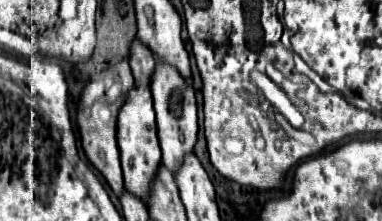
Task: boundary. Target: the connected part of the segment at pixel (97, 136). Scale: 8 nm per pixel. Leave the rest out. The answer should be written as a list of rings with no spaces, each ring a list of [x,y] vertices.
[[[126,61],[114,65],[108,71],[102,71],[92,77],[92,83],[86,85],[80,105],[78,105],[78,127],[82,135],[82,149],[88,161],[102,173],[112,191],[120,197],[124,191],[122,169],[120,169],[120,153],[116,143],[116,125],[118,125],[118,109],[122,109],[122,101],[126,101],[126,93],[132,89],[134,77],[130,73],[130,65]]]

